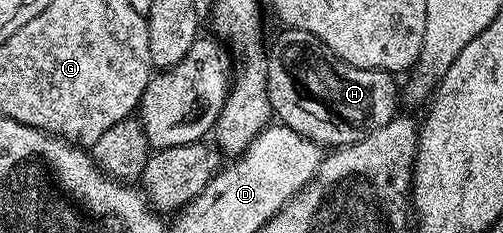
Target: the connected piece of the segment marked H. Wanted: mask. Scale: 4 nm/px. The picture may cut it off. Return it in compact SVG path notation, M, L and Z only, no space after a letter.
M306 31L282 32L267 47L267 93L273 115L284 126L322 148L336 149L363 141L398 114L399 83L390 72L347 65Z

